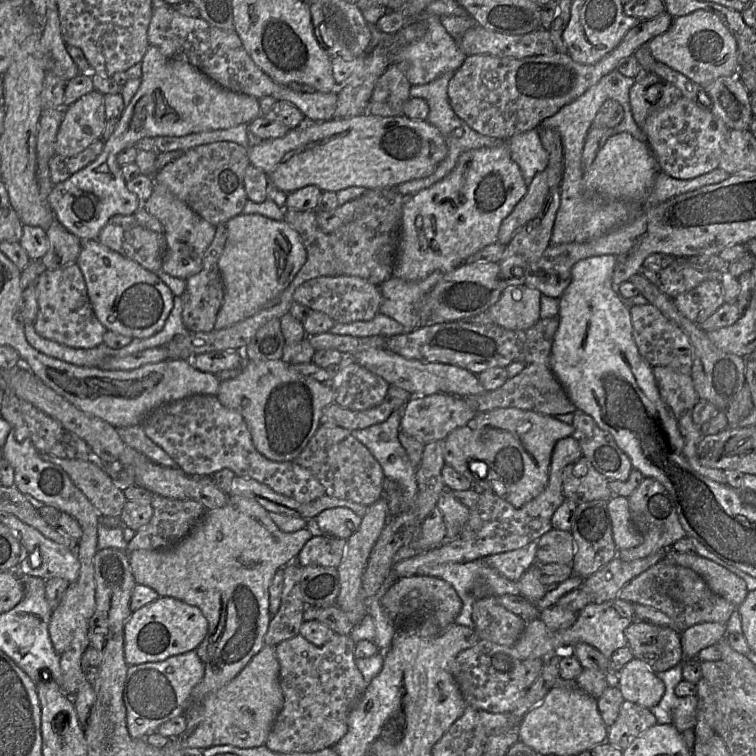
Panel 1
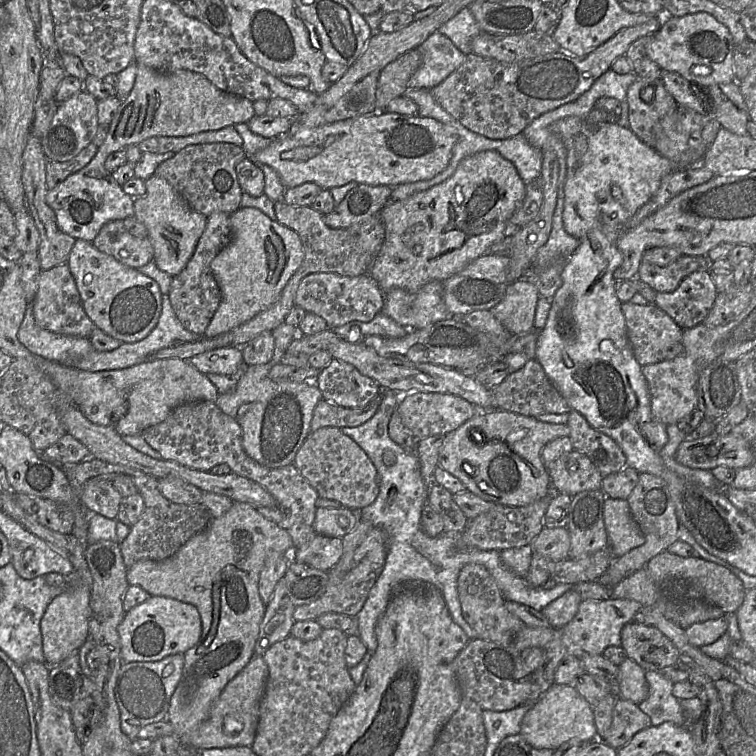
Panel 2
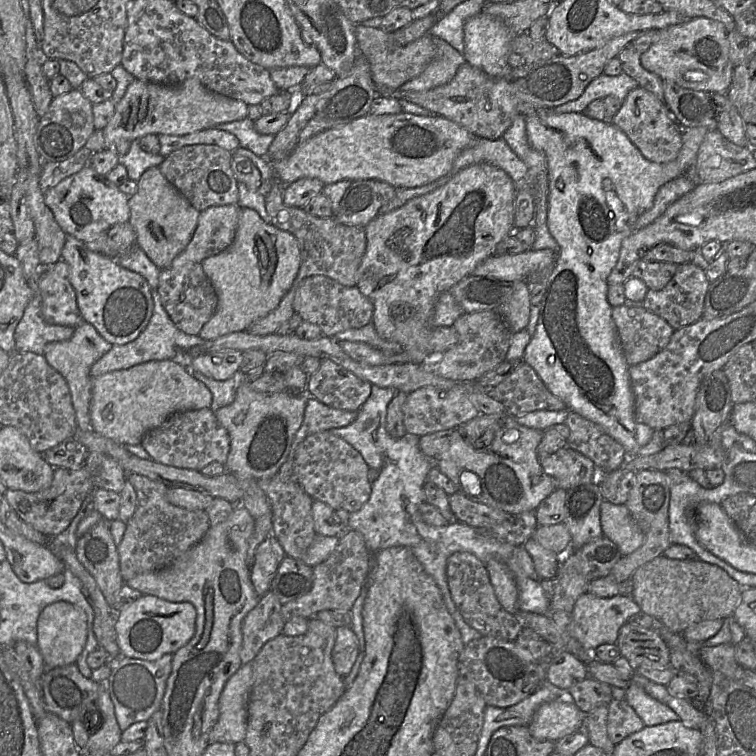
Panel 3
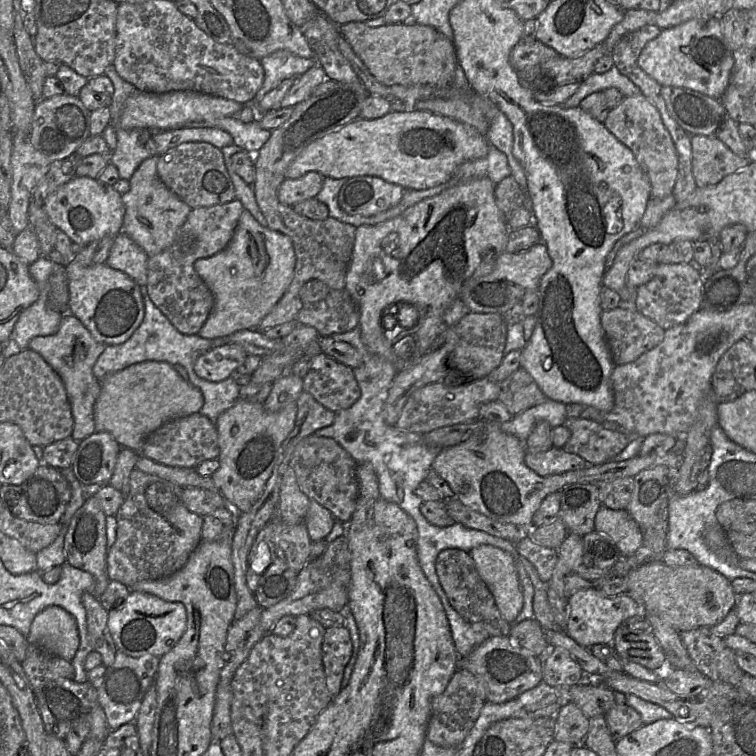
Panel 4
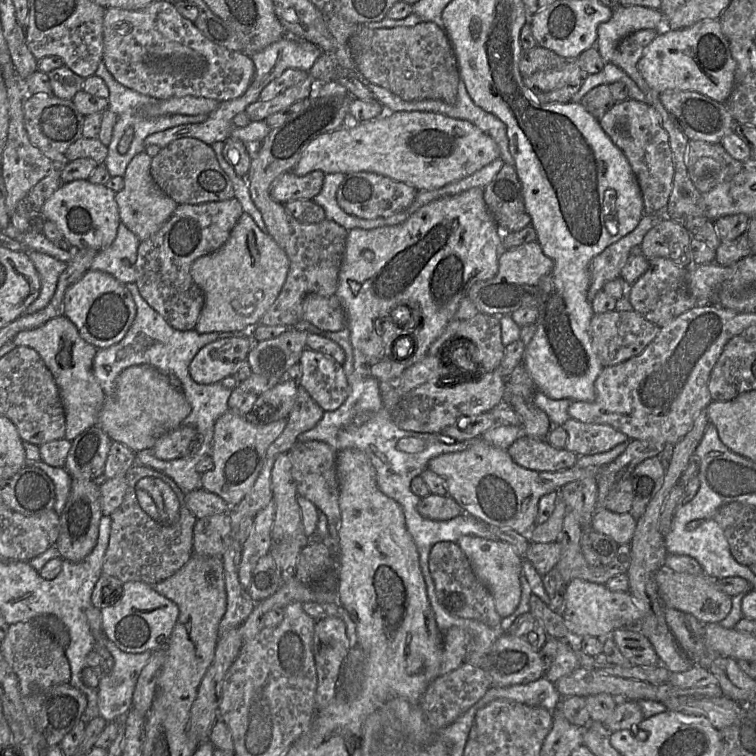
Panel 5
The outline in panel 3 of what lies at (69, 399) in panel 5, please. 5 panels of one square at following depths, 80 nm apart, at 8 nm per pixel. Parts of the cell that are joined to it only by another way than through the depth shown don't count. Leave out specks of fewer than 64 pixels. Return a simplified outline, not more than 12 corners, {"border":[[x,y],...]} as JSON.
{"border":[[83,322],[67,341],[44,348],[46,361],[66,380],[76,423],[90,418],[92,365],[111,348]]}

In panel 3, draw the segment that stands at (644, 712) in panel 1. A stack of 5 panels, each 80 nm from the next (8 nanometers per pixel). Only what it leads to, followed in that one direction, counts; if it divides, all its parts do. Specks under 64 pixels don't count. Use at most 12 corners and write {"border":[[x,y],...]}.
{"border":[[625,699],[608,704],[608,736],[617,745],[645,724]]}

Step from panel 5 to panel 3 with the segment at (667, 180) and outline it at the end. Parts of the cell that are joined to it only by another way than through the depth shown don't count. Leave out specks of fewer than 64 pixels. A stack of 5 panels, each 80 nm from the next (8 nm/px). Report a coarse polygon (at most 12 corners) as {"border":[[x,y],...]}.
{"border":[[638,86],[611,123],[649,161],[682,147],[666,104]]}

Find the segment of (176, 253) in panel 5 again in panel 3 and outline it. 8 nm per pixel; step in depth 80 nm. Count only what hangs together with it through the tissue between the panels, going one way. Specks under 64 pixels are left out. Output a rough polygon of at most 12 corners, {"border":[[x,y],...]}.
{"border":[[241,207],[200,212],[157,292],[173,323],[199,335],[218,298],[204,259],[234,241]]}

